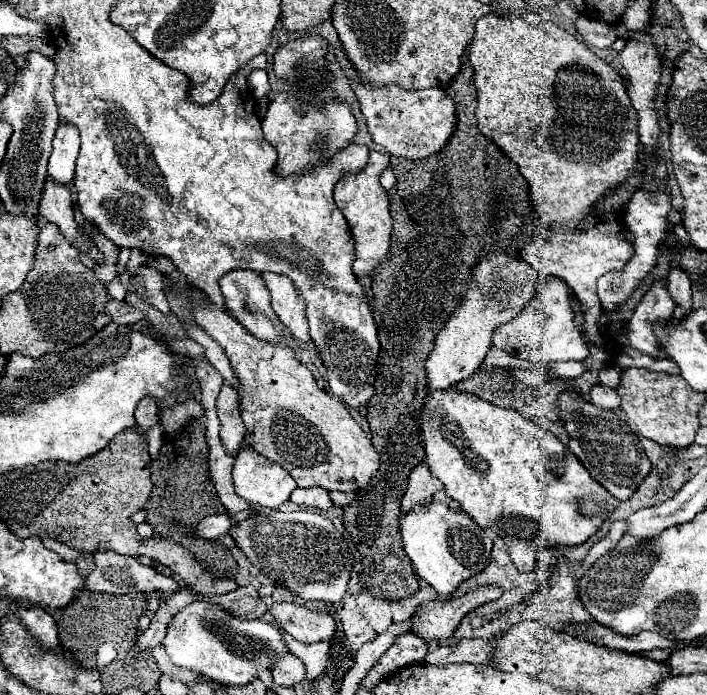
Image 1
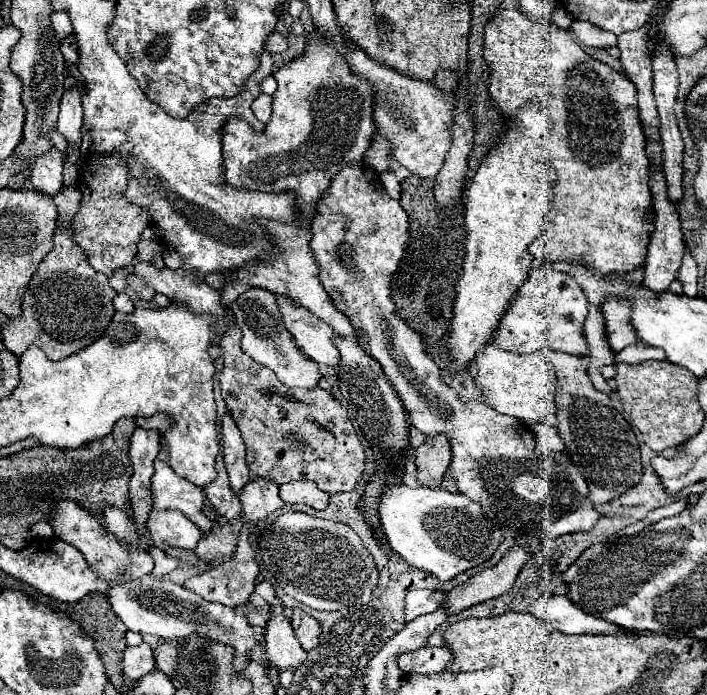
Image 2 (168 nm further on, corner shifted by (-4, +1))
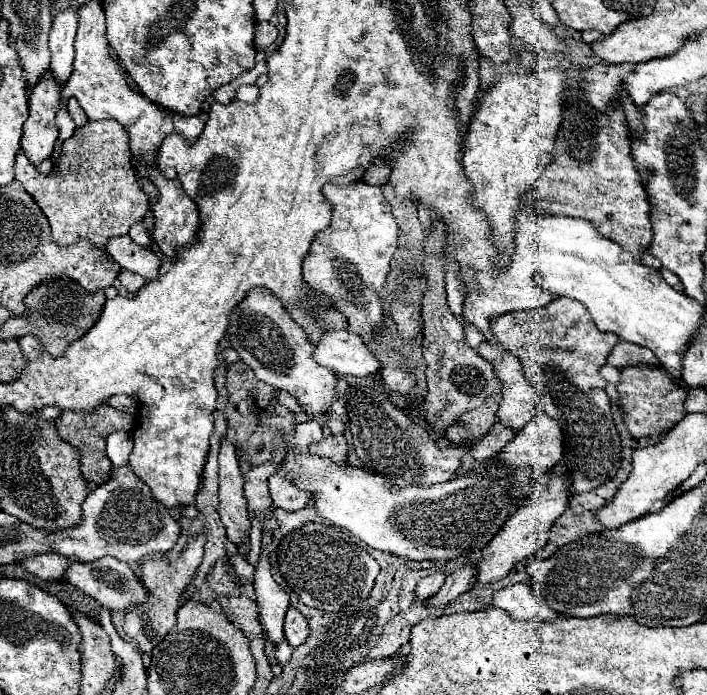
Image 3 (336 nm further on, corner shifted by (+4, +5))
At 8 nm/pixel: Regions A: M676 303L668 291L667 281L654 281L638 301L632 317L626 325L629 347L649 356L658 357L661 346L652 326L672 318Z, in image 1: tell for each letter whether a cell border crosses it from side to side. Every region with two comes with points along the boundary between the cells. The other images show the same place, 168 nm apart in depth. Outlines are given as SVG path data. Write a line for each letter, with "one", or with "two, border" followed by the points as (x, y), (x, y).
A: one

